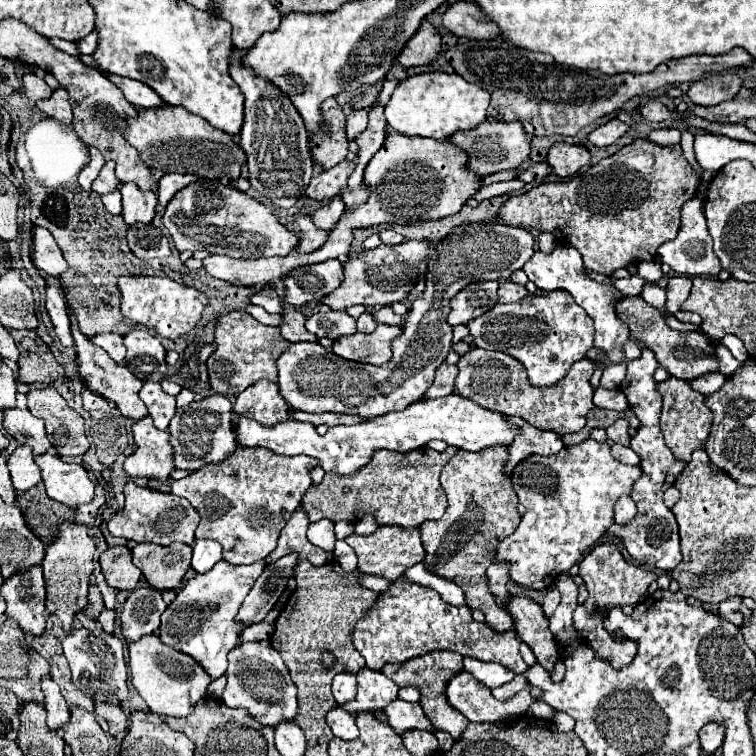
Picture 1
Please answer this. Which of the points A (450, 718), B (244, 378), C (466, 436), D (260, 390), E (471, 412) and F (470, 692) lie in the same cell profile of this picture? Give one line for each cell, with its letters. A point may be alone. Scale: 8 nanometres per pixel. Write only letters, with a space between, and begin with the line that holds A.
A
B
C E
D
F

